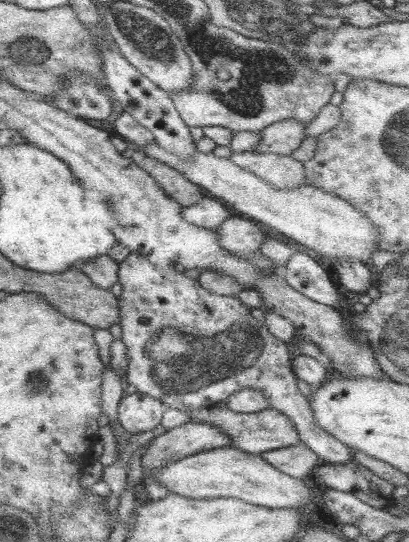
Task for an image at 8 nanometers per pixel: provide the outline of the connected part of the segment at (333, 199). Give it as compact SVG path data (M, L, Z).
M155 141L140 148L143 154L176 169L202 190L207 190L209 195L223 199L242 216L265 223L319 254L335 260L349 258L369 264L372 254L380 250L382 233L378 227L362 211L333 193L319 190L308 183L293 189L276 188L256 173L229 158L217 157L213 152L196 150L190 160L181 160L178 155L160 147Z

